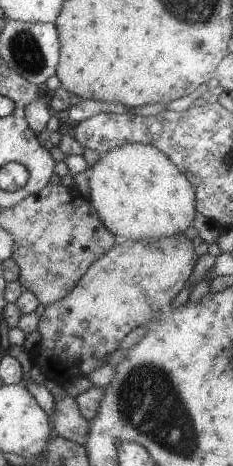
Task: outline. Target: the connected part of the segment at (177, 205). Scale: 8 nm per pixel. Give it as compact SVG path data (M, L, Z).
M125 143L101 155L93 168L87 170L90 184L90 203L104 225L119 239L146 243L151 239L172 237L184 233L196 211L196 190L170 158L154 146L143 143Z

